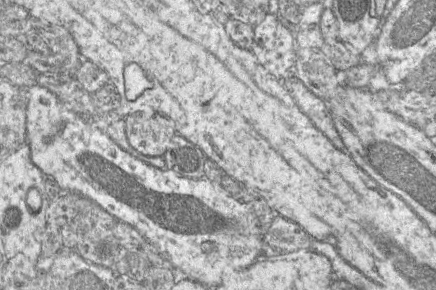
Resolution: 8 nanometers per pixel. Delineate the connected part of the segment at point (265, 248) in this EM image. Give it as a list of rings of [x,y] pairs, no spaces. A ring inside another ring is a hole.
[[[277,215],[270,227],[263,231],[261,255],[273,257],[311,249],[311,240],[301,226]]]

